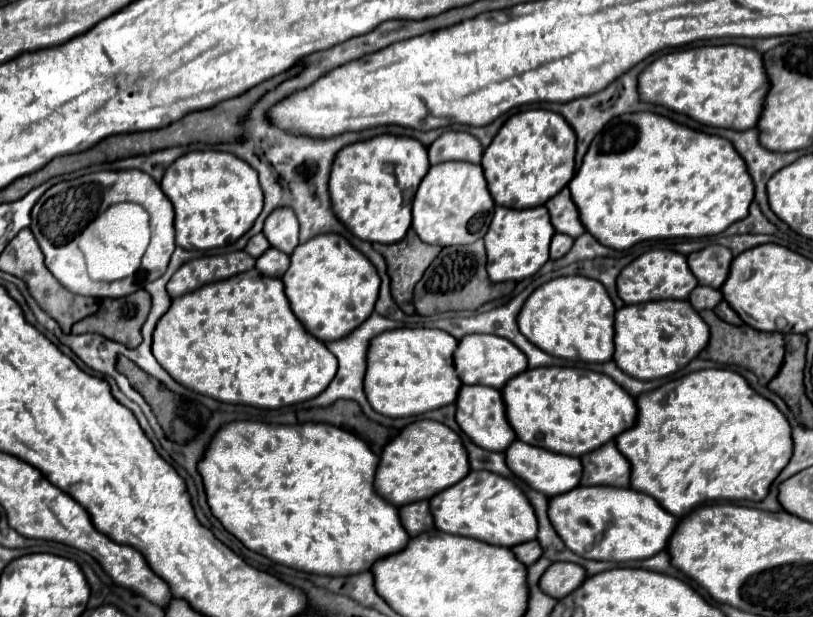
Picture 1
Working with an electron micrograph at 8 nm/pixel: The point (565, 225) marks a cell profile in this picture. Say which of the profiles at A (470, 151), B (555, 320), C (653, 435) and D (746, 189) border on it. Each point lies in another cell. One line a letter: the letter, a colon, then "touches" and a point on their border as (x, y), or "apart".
A: apart
B: apart
C: apart
D: touches (576, 208)

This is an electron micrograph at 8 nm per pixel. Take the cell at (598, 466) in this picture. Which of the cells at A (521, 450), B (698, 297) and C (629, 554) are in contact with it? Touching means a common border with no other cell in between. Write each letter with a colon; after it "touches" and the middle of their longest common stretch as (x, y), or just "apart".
A: touches (582, 470)
B: apart
C: touches (604, 485)

